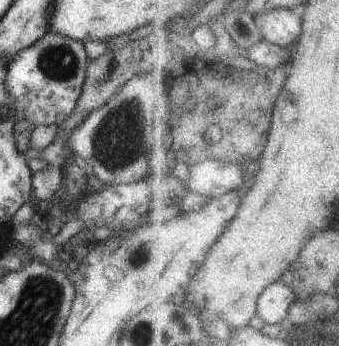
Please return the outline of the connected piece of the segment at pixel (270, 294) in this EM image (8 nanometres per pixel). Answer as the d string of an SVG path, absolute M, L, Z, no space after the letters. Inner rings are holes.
M277 281L260 296L259 316L265 323L283 326L296 302L297 294L293 287Z

